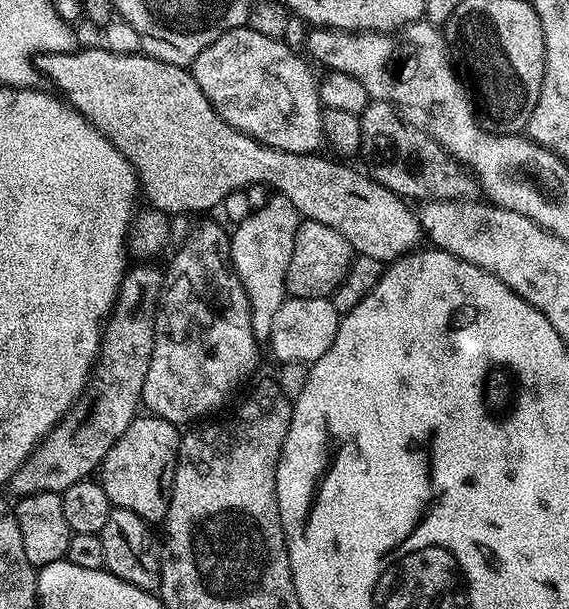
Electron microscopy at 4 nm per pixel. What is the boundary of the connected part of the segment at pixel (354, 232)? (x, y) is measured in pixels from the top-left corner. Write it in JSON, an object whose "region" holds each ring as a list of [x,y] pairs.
{"region":[[[79,47],[69,53],[44,53],[41,62],[44,75],[60,89],[62,100],[100,129],[121,155],[129,159],[152,210],[168,215],[218,210],[225,195],[246,191],[250,185],[266,185],[278,196],[289,199],[289,203],[297,207],[300,218],[325,223],[325,227],[341,231],[358,256],[390,263],[420,248],[419,240],[425,237],[423,225],[418,212],[414,208],[407,209],[408,202],[404,198],[389,192],[366,172],[358,173],[347,165],[338,165],[319,153],[290,153],[254,141],[217,115],[190,68],[134,52],[114,53],[111,49]]]}

